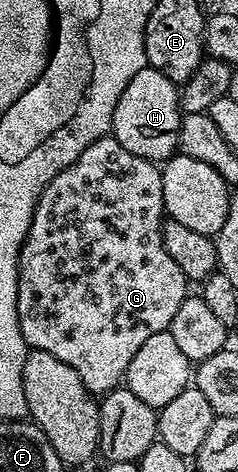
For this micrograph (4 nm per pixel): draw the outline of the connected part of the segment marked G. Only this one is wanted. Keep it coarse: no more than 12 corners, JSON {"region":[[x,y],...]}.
{"region":[[116,138],[47,184],[19,328],[94,396],[169,329],[162,167]]}

